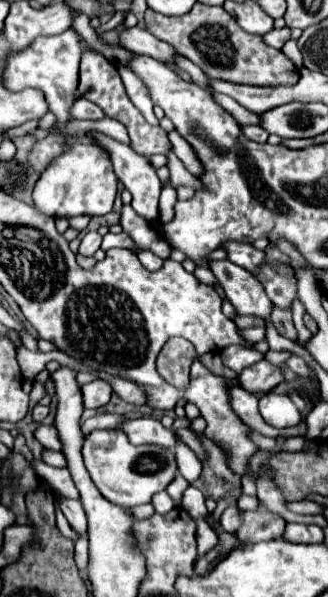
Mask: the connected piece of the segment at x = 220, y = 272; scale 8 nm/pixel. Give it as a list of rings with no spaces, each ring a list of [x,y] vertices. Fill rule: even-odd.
[[[227,259],[211,261],[209,269],[213,271],[217,283],[223,287],[237,315],[251,315],[263,321],[271,317],[273,303],[269,301],[261,283],[249,271],[233,265]]]

